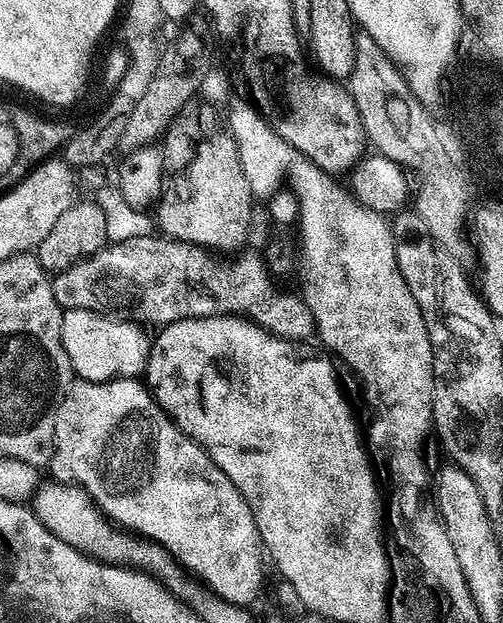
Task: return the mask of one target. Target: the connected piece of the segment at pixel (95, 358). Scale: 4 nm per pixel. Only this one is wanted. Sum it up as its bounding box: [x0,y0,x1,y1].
[62,309,150,383]

